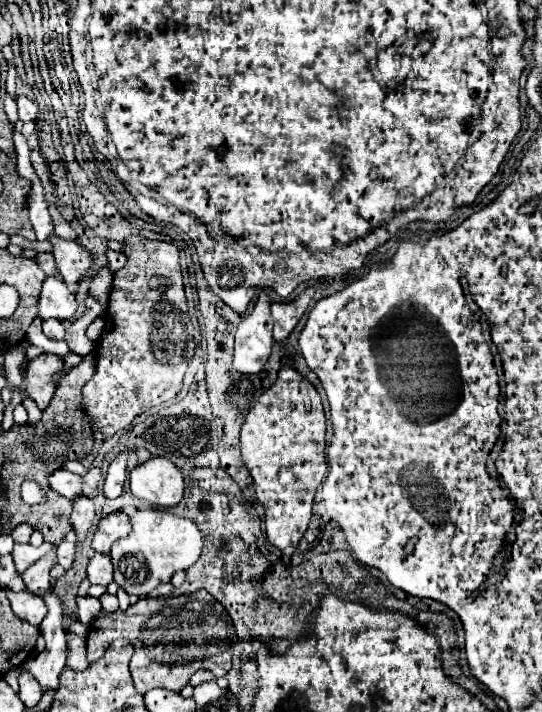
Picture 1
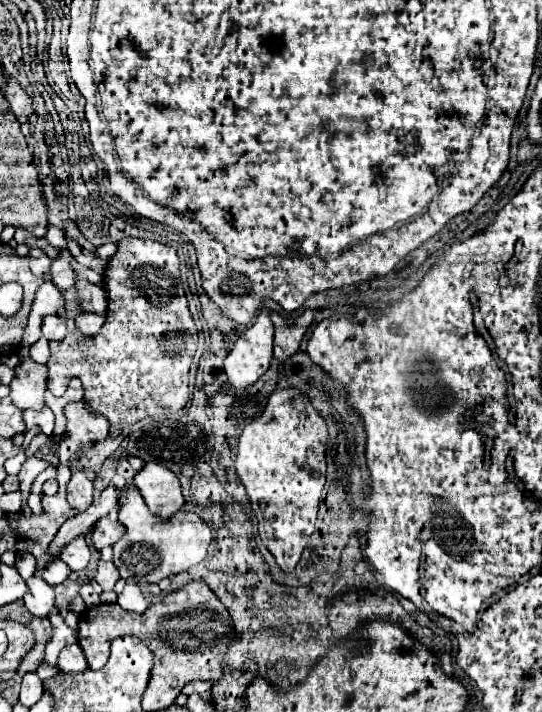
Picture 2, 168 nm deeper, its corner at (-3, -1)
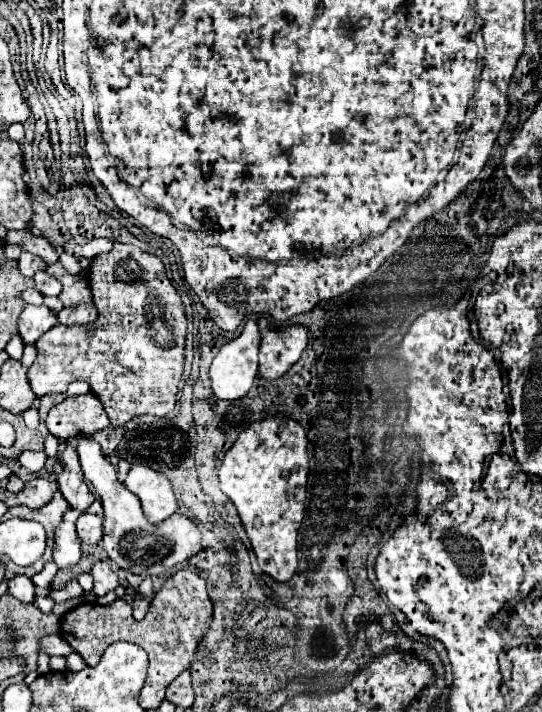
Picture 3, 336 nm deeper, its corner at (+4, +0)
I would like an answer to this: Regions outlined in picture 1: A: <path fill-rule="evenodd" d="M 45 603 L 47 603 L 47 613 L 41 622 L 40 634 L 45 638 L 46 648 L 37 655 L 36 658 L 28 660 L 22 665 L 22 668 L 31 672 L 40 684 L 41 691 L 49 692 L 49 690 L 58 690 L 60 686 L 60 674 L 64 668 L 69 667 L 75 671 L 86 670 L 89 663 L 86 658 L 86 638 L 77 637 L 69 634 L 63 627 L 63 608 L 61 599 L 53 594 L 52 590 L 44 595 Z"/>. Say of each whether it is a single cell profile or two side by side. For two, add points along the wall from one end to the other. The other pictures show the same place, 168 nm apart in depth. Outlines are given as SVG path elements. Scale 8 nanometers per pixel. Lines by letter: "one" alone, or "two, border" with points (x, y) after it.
A: two, border (67, 635), (65, 639), (67, 649), (66, 666)

